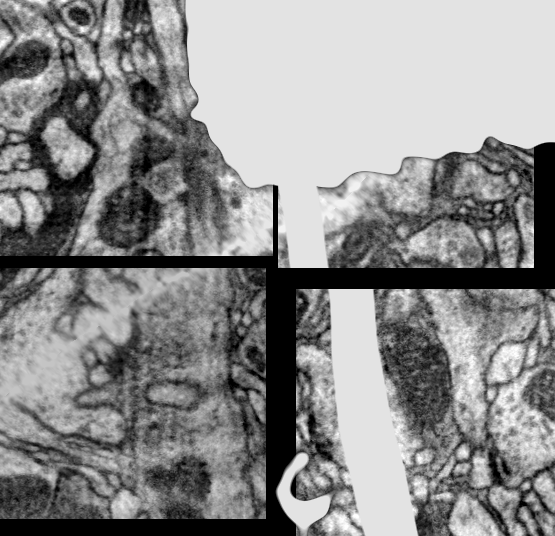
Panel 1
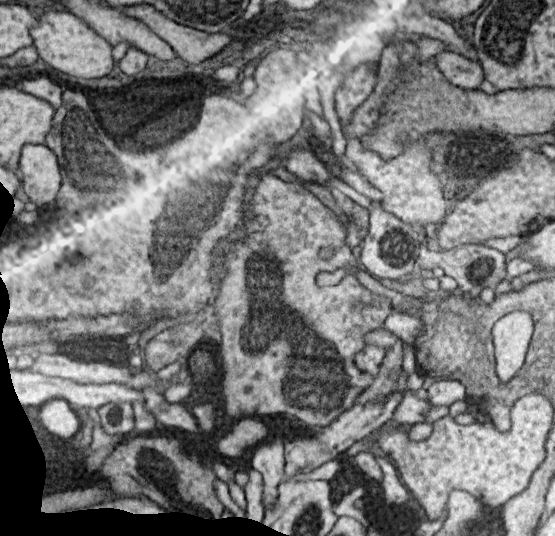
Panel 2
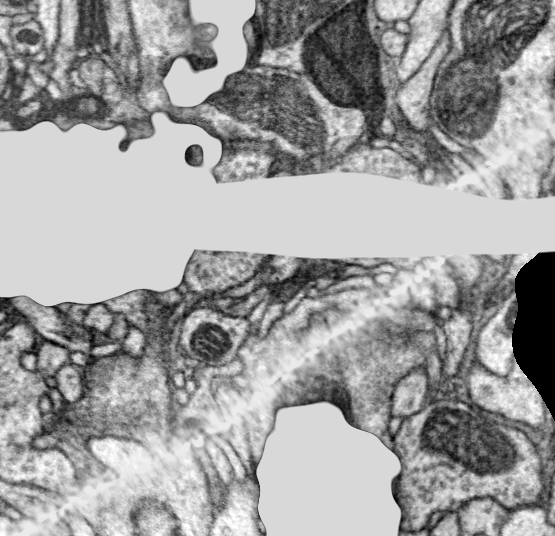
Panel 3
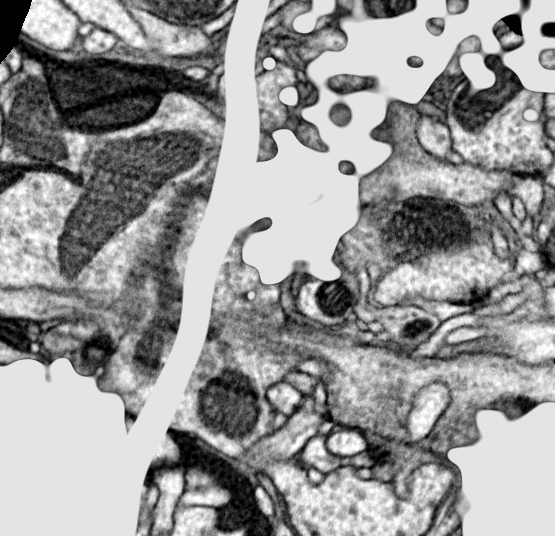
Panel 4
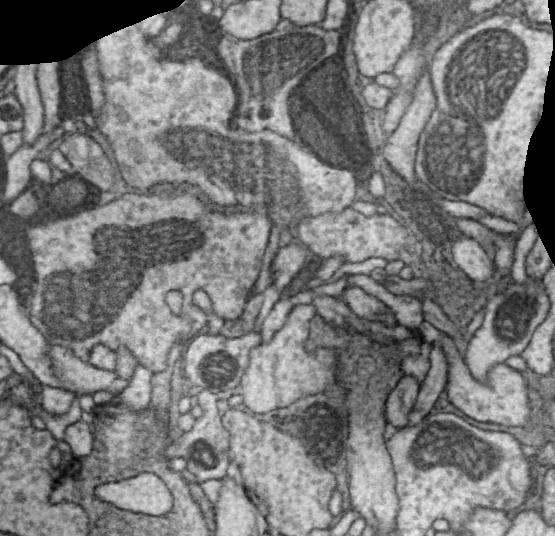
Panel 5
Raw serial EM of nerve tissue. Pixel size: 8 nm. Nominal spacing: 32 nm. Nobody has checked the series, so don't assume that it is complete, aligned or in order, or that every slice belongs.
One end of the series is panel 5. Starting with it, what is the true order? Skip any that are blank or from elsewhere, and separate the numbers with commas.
5, 2, 3, 4, 1

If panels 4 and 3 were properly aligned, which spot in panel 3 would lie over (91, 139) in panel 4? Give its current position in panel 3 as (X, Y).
(297, 65)

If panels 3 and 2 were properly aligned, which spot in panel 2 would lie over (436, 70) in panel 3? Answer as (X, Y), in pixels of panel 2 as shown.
(168, 20)

